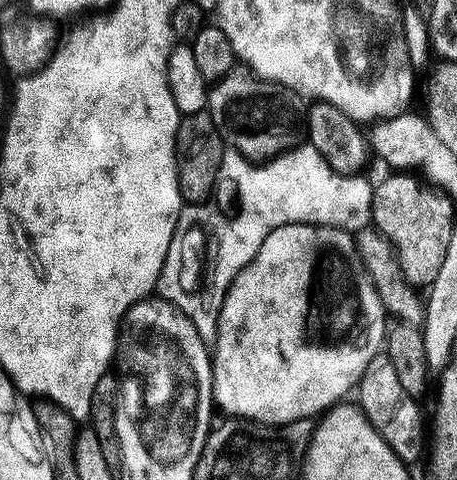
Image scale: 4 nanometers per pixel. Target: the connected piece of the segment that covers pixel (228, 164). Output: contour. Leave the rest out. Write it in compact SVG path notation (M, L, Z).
M299 146L282 156L276 156L270 162L259 163L248 160L240 152L224 151L213 202L187 204L175 222L173 242L169 242L169 254L163 267L163 276L175 279L175 289L169 293L171 303L178 305L191 319L197 334L204 341L214 341L219 332L219 311L223 309L223 299L237 274L255 257L257 250L261 250L261 242L265 242L273 230L286 224L313 224L340 230L358 230L372 223L373 184L363 178L359 174L343 176L340 172L334 172L322 154L310 146Z

